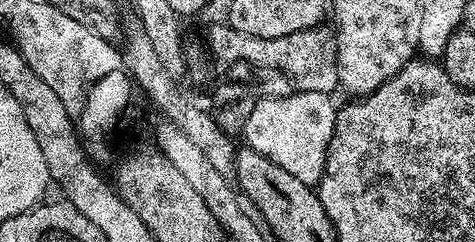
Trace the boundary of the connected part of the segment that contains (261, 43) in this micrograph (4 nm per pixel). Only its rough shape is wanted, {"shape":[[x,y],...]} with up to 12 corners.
{"shape":[[222,25],[205,47],[216,64],[287,74],[298,90],[339,87],[330,26],[285,37]]}

